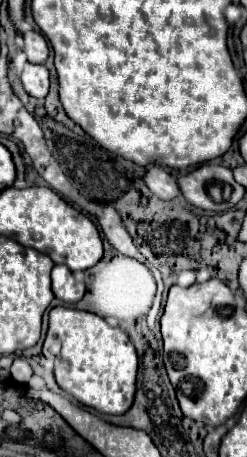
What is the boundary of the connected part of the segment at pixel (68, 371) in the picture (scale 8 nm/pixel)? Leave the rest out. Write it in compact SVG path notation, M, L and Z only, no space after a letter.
M58 306L50 310L50 326L44 340L44 356L54 362L54 374L58 386L74 396L80 404L90 406L102 414L126 414L134 402L136 394L136 372L138 372L138 356L134 344L130 342L128 334L120 328L108 326L108 322L96 314L72 310L66 306Z

